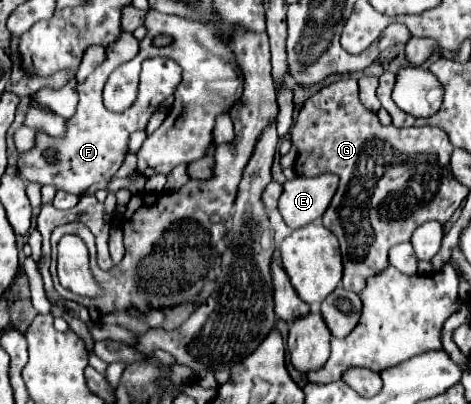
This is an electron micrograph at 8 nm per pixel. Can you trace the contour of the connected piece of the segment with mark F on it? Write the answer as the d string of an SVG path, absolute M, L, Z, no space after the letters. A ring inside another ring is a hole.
M123 32L119 36L119 42L107 46L107 60L95 70L95 74L87 78L87 82L77 86L79 104L75 116L67 120L65 138L53 138L45 132L37 132L35 148L19 156L19 170L25 180L39 182L41 186L53 184L57 186L57 190L65 190L77 196L91 192L93 188L105 186L111 180L111 176L119 170L119 166L125 160L125 144L129 140L129 134L135 130L145 130L153 112L161 106L163 100L175 94L175 88L181 82L181 70L174 60L165 57L149 58L142 63L139 96L135 104L121 114L109 112L101 102L103 84L117 66L135 58L137 52L139 52L139 40L129 32ZM47 150L55 150L53 162L47 160Z

